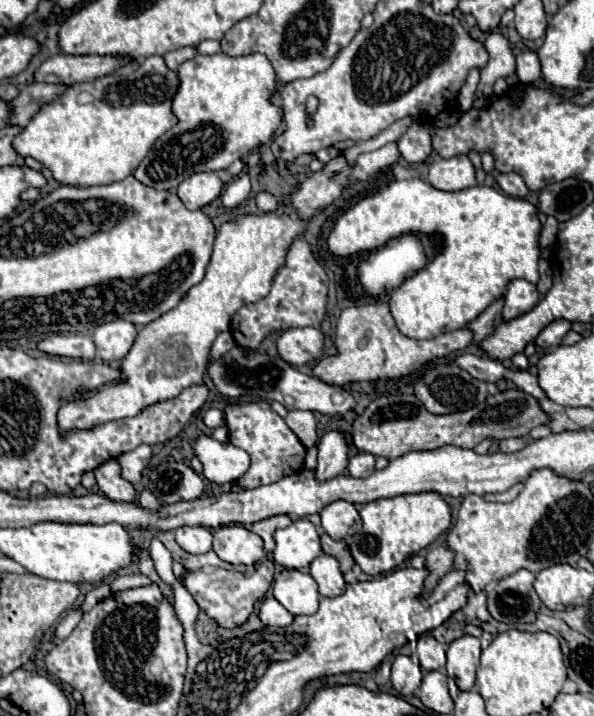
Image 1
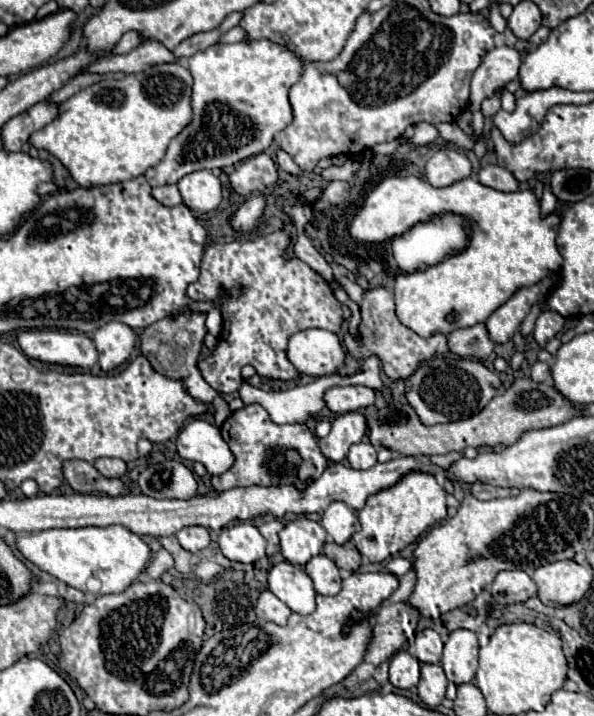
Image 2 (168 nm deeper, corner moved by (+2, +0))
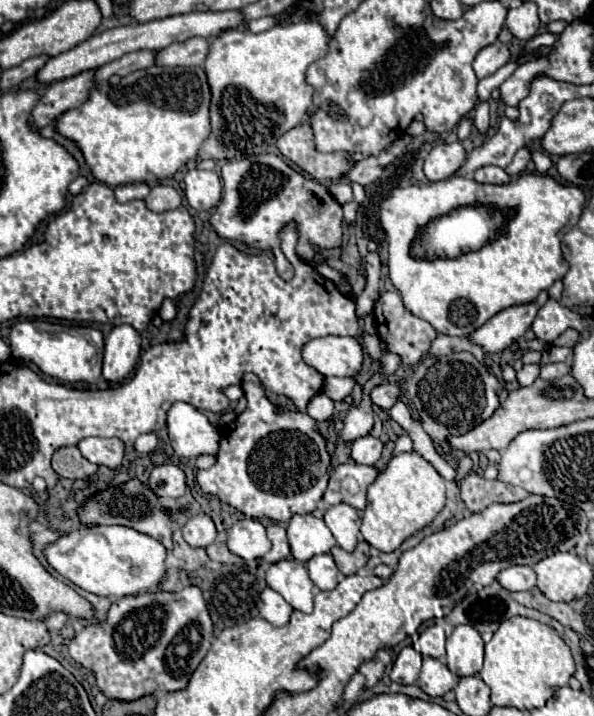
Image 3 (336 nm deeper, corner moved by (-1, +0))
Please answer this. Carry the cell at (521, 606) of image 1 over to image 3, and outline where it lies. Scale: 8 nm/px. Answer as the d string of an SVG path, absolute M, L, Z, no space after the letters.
M515 565L515 567L507 567L499 573L497 577L499 585L509 591L509 593L515 593L515 591L529 591L535 587L535 581L537 581L537 575L531 567L527 565Z

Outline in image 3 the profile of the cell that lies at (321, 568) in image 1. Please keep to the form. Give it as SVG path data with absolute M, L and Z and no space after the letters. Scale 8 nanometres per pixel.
M317 555L307 563L309 577L311 581L321 589L321 591L333 591L339 583L339 569L333 561L331 555Z

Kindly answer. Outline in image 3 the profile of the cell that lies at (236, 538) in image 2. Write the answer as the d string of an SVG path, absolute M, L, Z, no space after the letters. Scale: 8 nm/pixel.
M241 519L227 533L229 551L241 559L261 559L269 549L271 541L265 535L265 527L257 519Z

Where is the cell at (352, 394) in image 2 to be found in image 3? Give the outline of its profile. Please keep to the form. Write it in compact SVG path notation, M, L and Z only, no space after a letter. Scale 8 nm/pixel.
M383 383L371 391L371 401L373 401L373 405L377 405L381 409L391 409L391 405L399 399L399 395L401 395L401 391L395 383Z

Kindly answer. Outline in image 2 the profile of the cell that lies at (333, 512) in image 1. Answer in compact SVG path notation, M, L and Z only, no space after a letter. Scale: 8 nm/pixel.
M338 501L328 505L328 509L322 513L320 523L328 531L332 541L338 545L344 545L346 541L350 541L350 537L360 529L356 513Z

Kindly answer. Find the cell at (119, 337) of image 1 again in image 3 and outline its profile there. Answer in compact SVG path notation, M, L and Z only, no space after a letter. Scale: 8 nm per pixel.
M117 325L105 337L103 377L107 381L125 379L135 367L141 351L141 337L131 325Z

